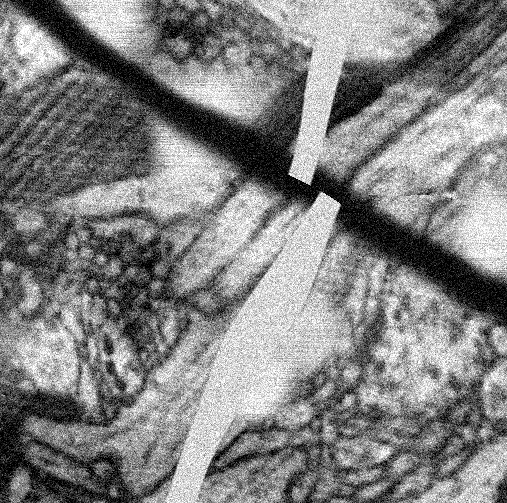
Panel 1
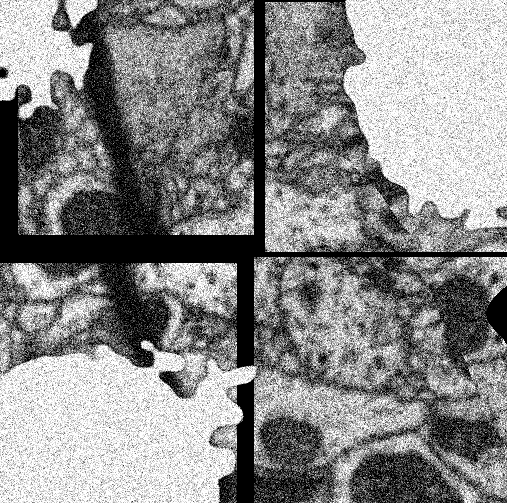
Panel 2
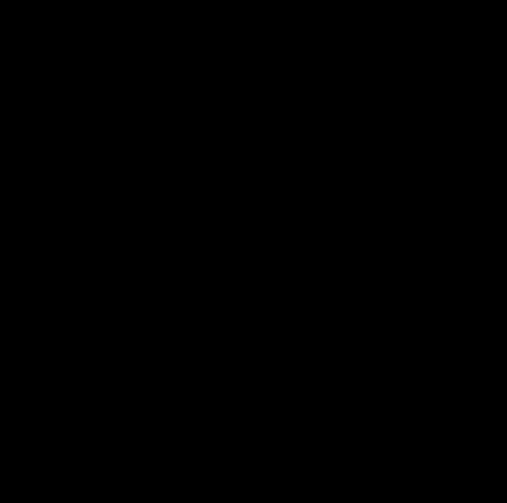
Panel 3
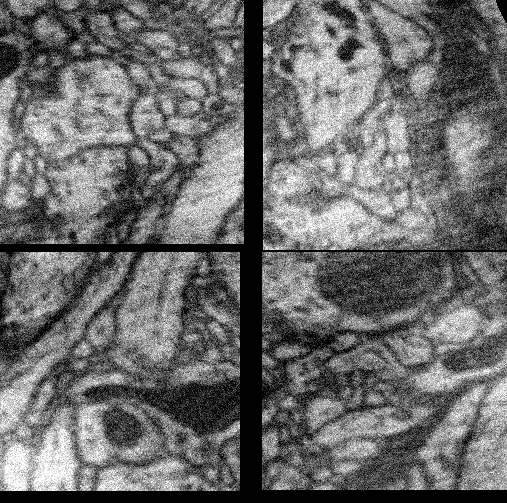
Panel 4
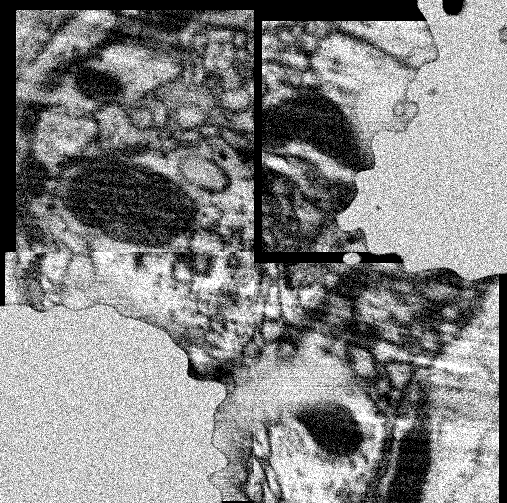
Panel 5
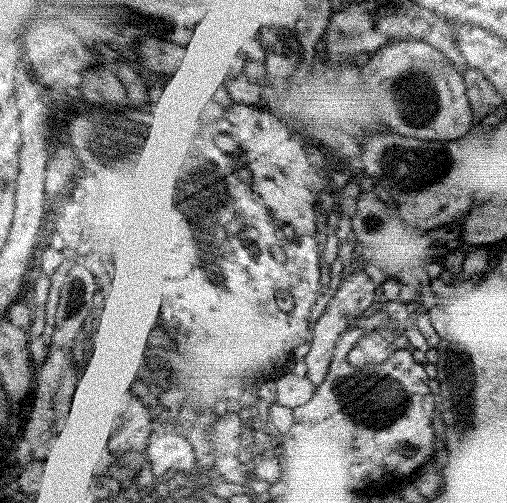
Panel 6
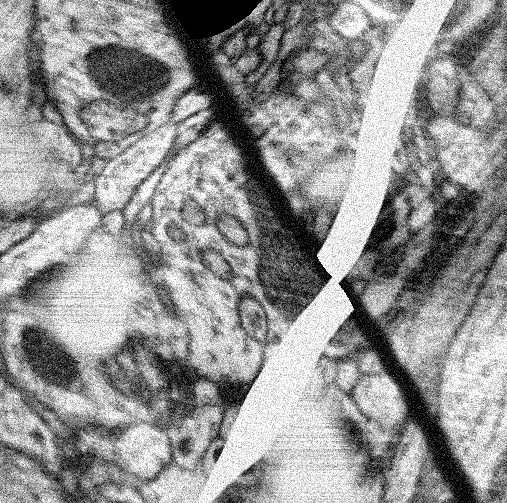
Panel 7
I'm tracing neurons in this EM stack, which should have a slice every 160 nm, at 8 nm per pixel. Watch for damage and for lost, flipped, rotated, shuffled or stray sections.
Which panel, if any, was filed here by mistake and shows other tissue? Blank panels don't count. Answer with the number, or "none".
2

